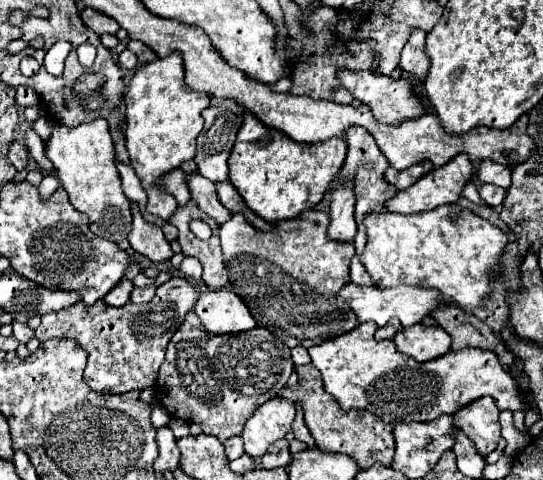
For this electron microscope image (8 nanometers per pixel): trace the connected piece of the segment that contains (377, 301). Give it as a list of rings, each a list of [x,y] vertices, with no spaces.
[[[346,283],[338,293],[346,303],[350,303],[350,309],[354,311],[358,323],[374,321],[378,327],[384,327],[390,319],[398,319],[402,327],[412,327],[422,321],[438,303],[442,303],[440,295],[434,289],[420,289],[420,287],[394,287],[394,289],[378,289],[378,287],[358,287],[354,283]]]

